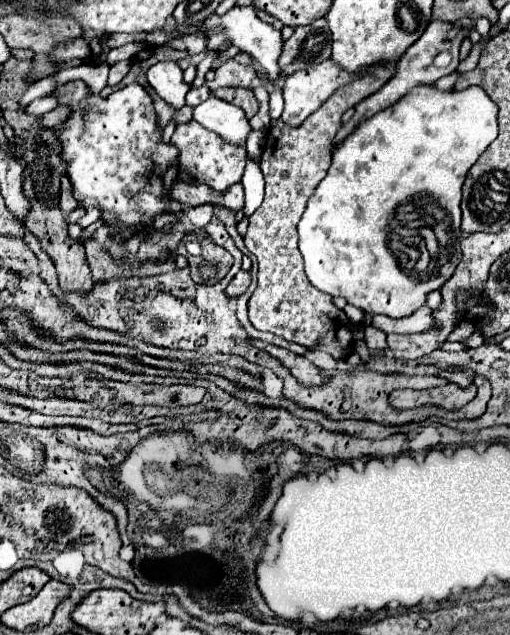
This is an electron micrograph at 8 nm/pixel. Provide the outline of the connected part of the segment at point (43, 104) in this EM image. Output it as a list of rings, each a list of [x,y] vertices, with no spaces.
[[[46,96],[37,98],[26,107],[29,115],[42,116],[43,114],[53,110],[58,105],[58,99],[55,96]]]

